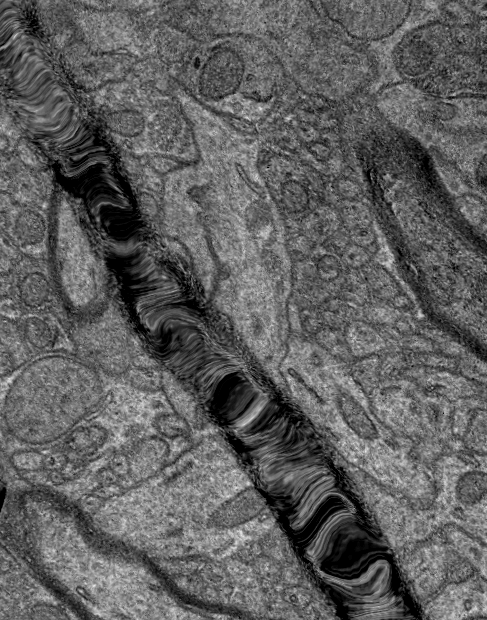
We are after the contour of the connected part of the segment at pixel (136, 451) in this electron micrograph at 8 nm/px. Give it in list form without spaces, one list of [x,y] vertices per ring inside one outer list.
[[[159,438],[139,442],[129,454],[130,475],[137,483],[157,475],[166,465],[169,447]]]

